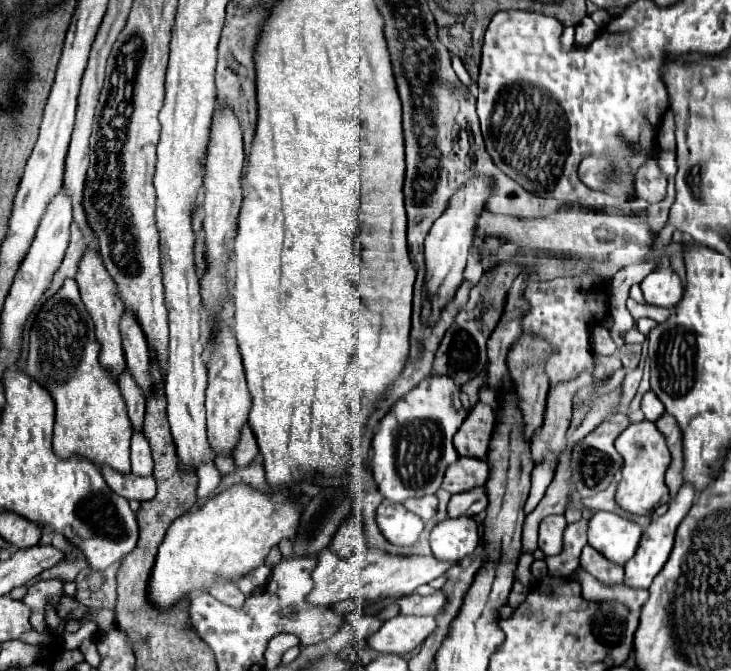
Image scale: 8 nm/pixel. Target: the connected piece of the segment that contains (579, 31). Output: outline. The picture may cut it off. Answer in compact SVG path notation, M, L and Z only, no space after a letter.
M585 16L575 28L575 44L589 44L597 36L597 24Z

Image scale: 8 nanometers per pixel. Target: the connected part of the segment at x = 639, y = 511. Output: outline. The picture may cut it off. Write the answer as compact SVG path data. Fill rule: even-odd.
M649 420L631 424L629 428L625 428L619 434L619 438L615 440L615 448L623 456L623 478L617 486L615 502L625 512L637 514L637 516L653 514L659 506L667 504L669 502L669 490L663 482L663 476L665 476L665 470L671 462L671 454L667 450L663 434L659 434L655 424Z

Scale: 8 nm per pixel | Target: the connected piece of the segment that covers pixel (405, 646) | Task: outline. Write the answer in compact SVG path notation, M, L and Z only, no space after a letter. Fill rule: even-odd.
M403 618L387 620L367 642L373 650L383 654L407 654L421 646L437 628L435 618Z

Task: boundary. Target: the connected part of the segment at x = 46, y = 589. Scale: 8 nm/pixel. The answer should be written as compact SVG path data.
M41 580L37 582L35 586L31 586L27 590L27 596L23 598L23 602L31 608L31 624L33 624L33 630L37 632L45 632L45 616L43 616L43 610L45 610L45 602L53 602L53 606L59 602L61 598L61 588L63 588L63 582L61 580Z

